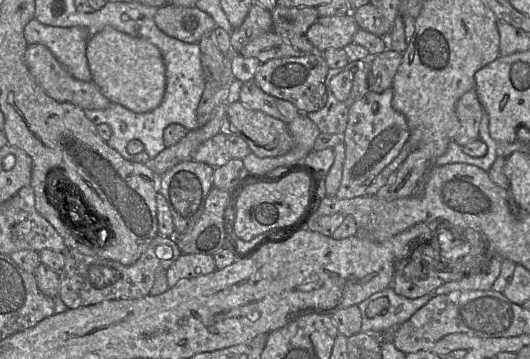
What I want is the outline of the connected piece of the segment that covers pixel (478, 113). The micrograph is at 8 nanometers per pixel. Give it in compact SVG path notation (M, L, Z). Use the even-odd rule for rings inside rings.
M470 90L460 97L456 104L456 115L459 120L459 130L453 141L464 146L479 140L479 127L484 116L484 110L475 90Z

